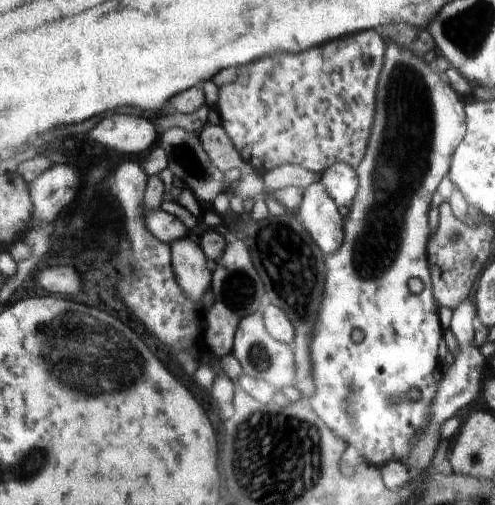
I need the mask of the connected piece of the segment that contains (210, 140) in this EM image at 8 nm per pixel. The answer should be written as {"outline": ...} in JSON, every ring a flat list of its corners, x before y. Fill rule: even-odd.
{"outline":[[210,123,204,124,197,136,208,159,220,171,226,173,230,169,240,169,245,164,241,154,237,152,237,147,233,144,233,140,220,123,216,126]]}

